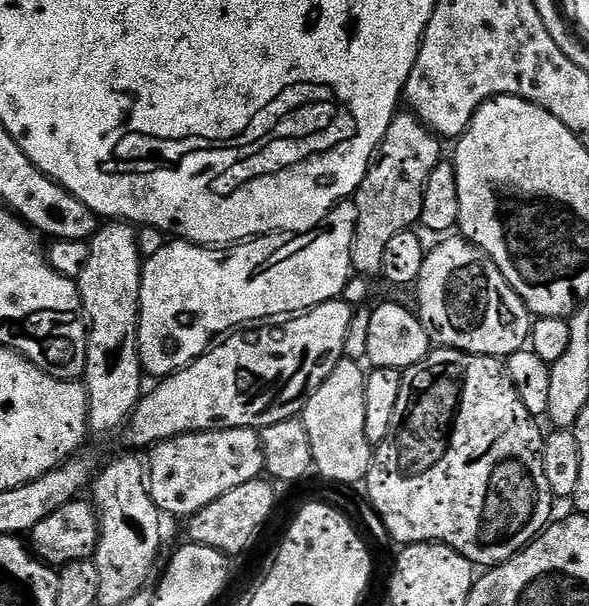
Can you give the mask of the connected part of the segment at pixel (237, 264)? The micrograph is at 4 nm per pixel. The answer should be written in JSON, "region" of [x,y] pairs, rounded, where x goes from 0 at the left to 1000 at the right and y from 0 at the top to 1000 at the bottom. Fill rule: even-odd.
{"region":[[[599,333],[570,338],[538,376],[530,376],[523,389],[513,389],[513,396],[499,396],[499,403],[492,403],[492,396],[445,396],[397,416],[346,416],[328,409],[319,396],[290,394],[241,437],[234,569],[243,609],[253,619],[256,614],[268,620],[261,624],[292,620],[355,581],[372,558],[413,538],[450,531],[463,521],[487,523],[521,515],[525,508],[576,493],[603,447],[606,394],[608,343]]]}

